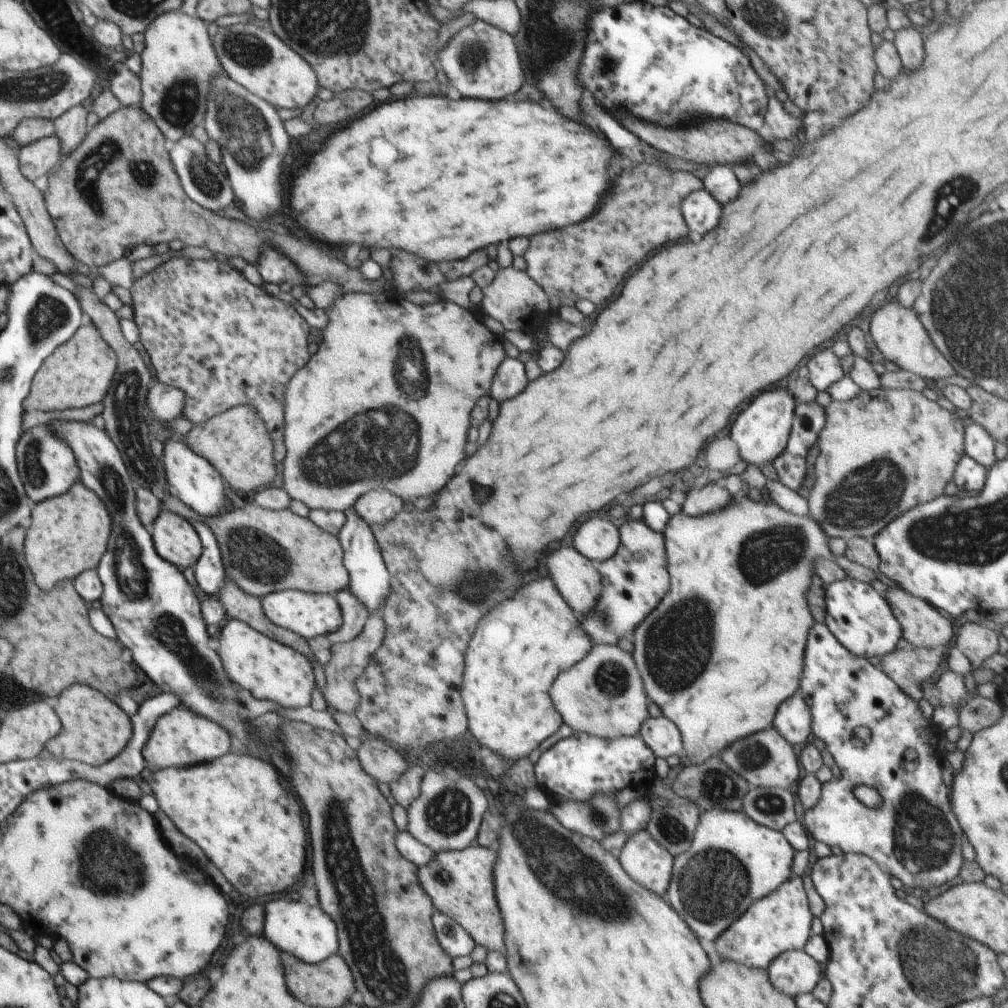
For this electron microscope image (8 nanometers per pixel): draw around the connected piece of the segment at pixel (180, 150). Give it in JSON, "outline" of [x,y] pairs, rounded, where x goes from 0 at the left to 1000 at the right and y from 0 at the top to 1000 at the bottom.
{"outline":[[[190,132],[184,133],[180,138],[173,140],[173,145],[168,150],[168,157],[171,160],[172,168],[178,175],[178,180],[183,190],[194,202],[210,210],[216,210],[216,208],[234,201],[232,189],[230,188],[227,177],[222,172],[222,168],[207,158],[203,144],[194,138]]]}

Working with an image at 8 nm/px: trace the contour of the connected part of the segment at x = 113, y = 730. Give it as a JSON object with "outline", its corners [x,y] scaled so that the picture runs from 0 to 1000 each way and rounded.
{"outline":[[[71,679],[53,702],[61,714],[61,725],[45,738],[45,748],[98,761],[117,750],[132,729],[129,710],[125,710],[111,694],[89,681]]]}

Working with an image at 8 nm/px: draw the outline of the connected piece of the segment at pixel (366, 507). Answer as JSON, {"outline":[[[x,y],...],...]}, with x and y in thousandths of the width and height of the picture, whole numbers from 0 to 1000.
{"outline":[[[373,485],[359,491],[351,500],[350,505],[364,520],[381,521],[389,516],[401,502],[401,497],[383,485]]]}

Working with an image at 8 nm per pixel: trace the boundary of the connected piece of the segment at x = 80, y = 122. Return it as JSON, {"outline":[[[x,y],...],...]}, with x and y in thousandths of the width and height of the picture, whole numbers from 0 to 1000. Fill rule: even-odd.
{"outline":[[[73,104],[69,109],[62,112],[62,115],[53,118],[55,125],[54,134],[61,141],[63,153],[69,153],[86,134],[85,116],[88,112],[88,104]]]}

